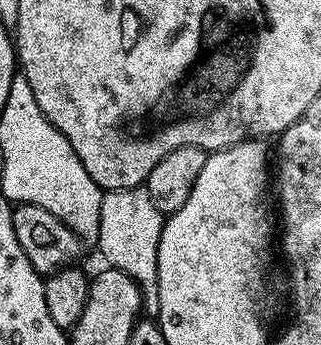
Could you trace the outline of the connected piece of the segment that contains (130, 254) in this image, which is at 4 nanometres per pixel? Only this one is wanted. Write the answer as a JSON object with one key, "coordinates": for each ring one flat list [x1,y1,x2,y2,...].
{"coordinates":[[144,186,128,190,106,191,101,203,101,229,98,231,97,250,108,266,133,277,142,293,144,312,151,317,160,311,160,283,157,277,157,251,165,217,154,205]]}

